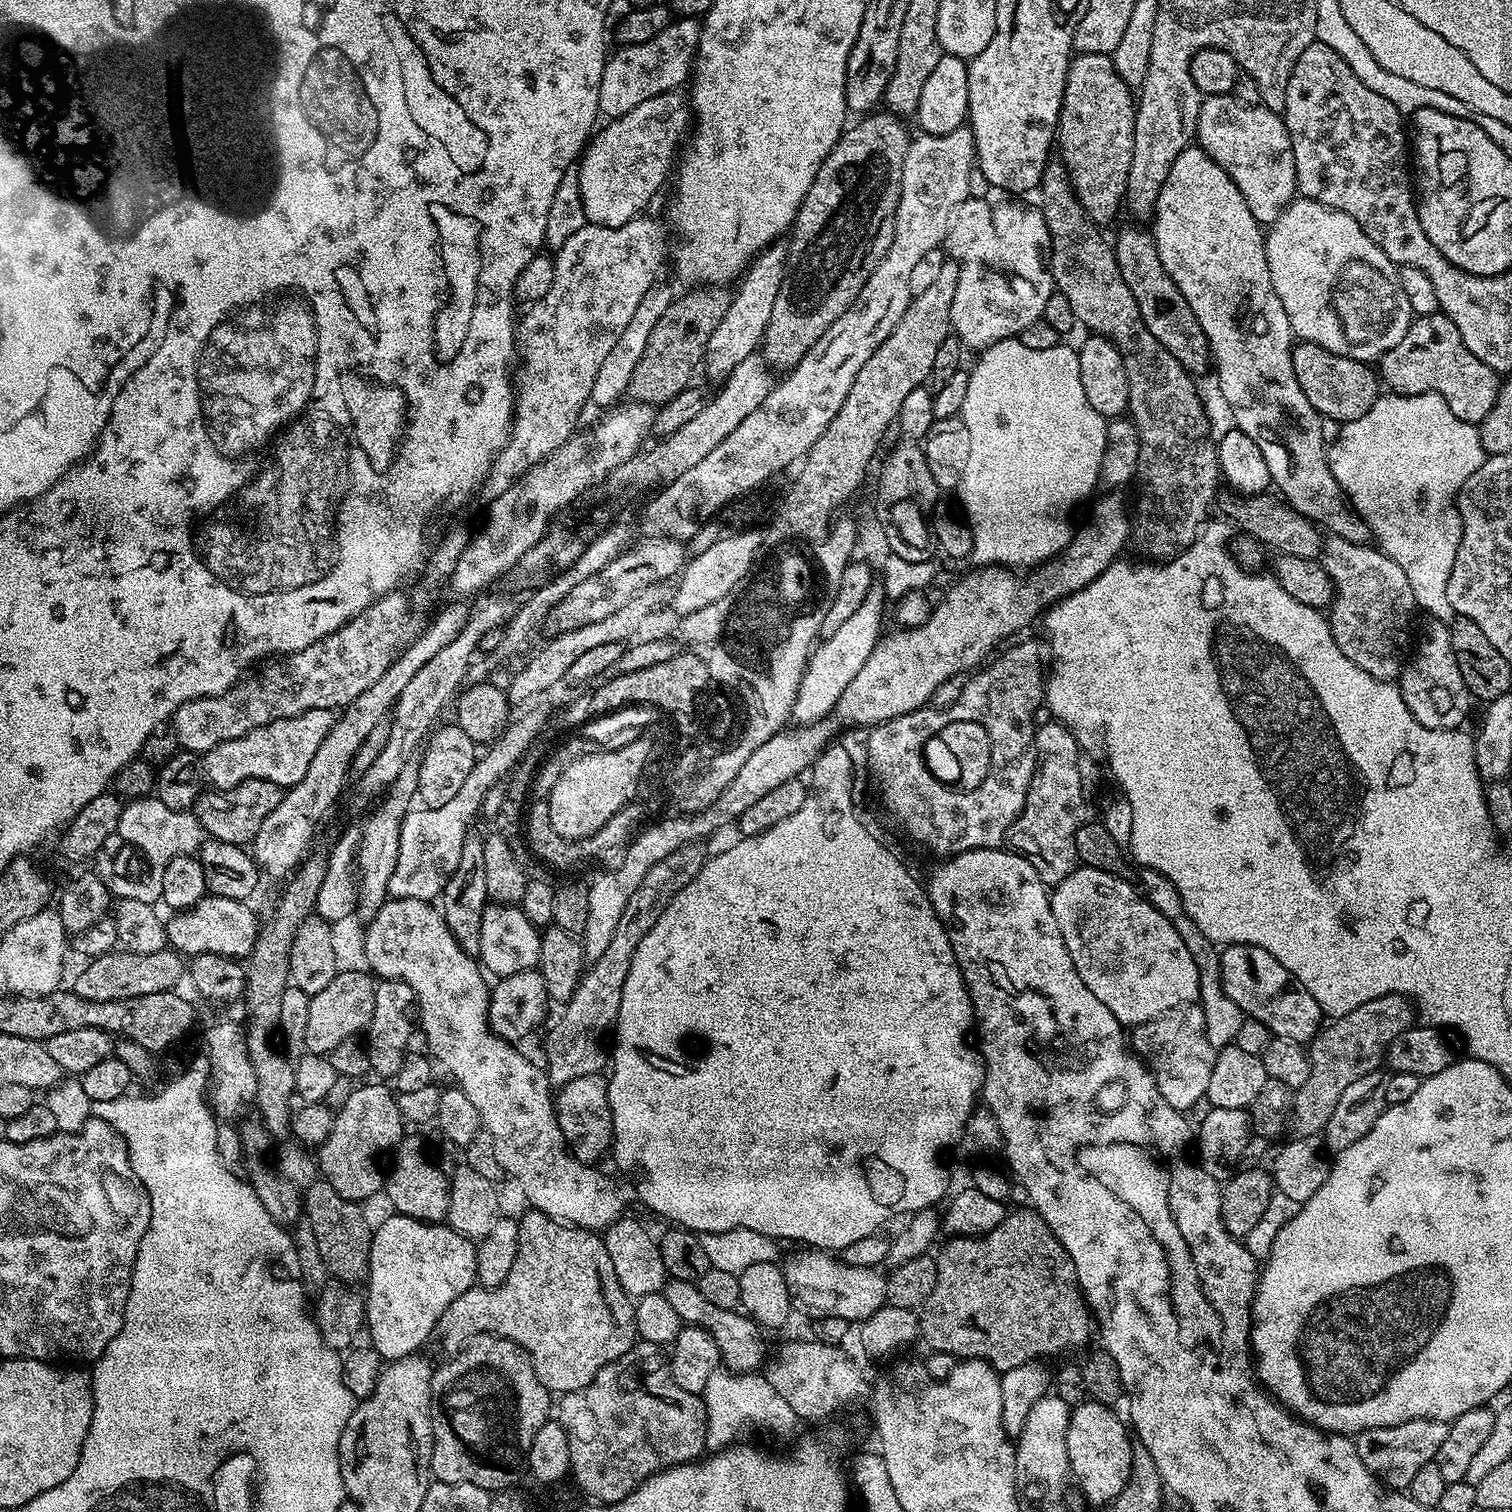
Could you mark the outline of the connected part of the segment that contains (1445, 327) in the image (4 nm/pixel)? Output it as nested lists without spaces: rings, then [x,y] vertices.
[[[1441,311],[1429,316],[1417,316],[1411,326],[1402,334],[1402,342],[1394,346],[1394,350],[1386,350],[1386,354],[1378,361],[1378,376],[1385,389],[1391,390],[1397,396],[1417,396],[1423,392],[1437,392],[1446,398],[1446,406],[1462,418],[1462,422],[1470,422],[1477,426],[1490,414],[1496,404],[1502,383],[1501,377],[1482,362],[1482,358],[1474,358],[1470,350],[1466,350],[1466,342],[1462,342],[1462,334],[1458,334],[1458,326],[1450,322]]]

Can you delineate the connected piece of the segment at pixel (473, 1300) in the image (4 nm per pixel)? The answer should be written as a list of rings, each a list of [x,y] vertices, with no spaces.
[[[528,1210],[518,1223],[518,1254],[510,1278],[497,1288],[473,1286],[467,1288],[442,1314],[438,1325],[438,1336],[444,1339],[448,1354],[455,1354],[470,1340],[485,1334],[501,1336],[514,1341],[527,1352],[538,1374],[538,1382],[553,1394],[577,1392],[590,1382],[603,1368],[610,1366],[622,1354],[626,1354],[637,1343],[633,1297],[622,1290],[614,1262],[606,1250],[603,1239],[587,1228],[573,1228],[571,1224],[560,1224],[546,1214]]]

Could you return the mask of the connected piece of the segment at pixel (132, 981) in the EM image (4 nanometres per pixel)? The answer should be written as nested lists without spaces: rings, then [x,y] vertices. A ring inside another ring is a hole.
[[[172,948],[155,951],[154,954],[134,954],[127,950],[113,950],[91,959],[72,984],[72,990],[90,1001],[116,1001],[142,994],[173,991],[186,974],[183,955]]]

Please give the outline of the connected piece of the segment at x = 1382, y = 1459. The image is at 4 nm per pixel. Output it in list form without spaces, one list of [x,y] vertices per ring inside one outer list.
[[[1415,1420],[1398,1426],[1382,1426],[1355,1433],[1356,1453],[1362,1458],[1362,1466],[1376,1475],[1381,1484],[1392,1490],[1407,1489],[1408,1483],[1422,1470],[1433,1463],[1446,1439],[1448,1424],[1442,1420]]]

